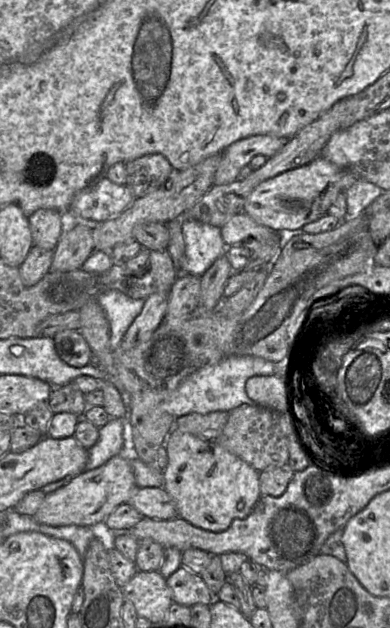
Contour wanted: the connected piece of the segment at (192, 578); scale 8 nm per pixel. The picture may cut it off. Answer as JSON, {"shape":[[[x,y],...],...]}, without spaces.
{"shape":[[[180,566],[166,581],[174,603],[191,607],[195,604],[210,605],[214,600],[202,577],[184,566]]]}

